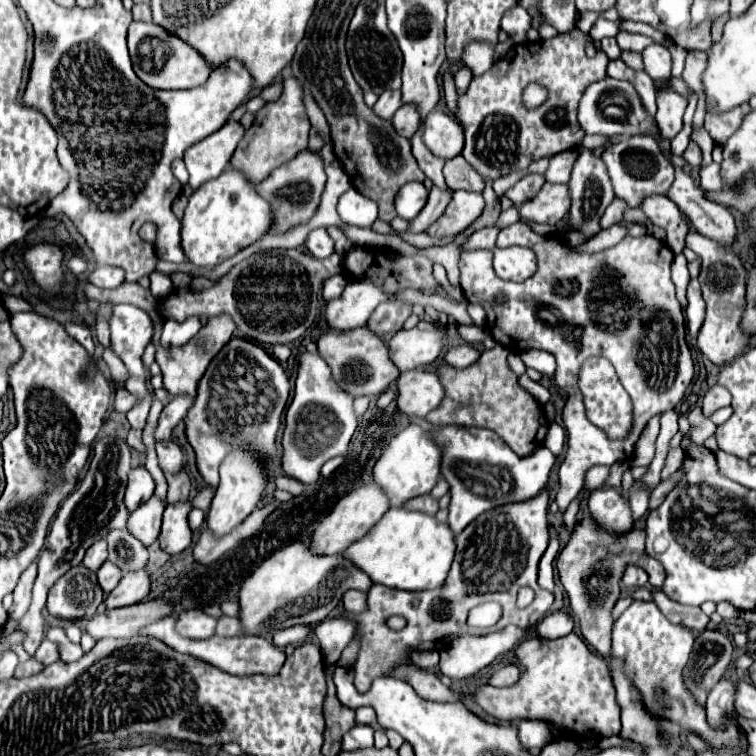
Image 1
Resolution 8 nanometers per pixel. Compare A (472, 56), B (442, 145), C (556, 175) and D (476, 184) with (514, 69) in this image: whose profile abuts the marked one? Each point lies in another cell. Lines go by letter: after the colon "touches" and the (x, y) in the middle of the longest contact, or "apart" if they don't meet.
A: touches (485, 71)
B: touches (463, 132)
C: touches (564, 151)
D: touches (473, 167)

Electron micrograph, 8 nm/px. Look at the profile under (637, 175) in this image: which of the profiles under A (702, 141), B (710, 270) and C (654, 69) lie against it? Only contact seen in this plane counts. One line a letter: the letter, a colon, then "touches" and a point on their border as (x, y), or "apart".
A: apart
B: apart
C: apart

